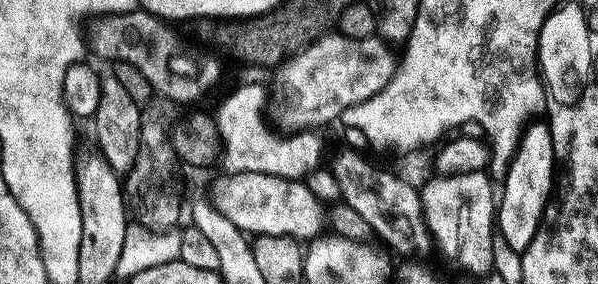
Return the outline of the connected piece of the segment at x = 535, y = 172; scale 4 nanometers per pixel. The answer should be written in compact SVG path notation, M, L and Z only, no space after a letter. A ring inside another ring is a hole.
M528 124L522 130L509 164L511 166L507 169L507 178L503 181L503 189L501 185L501 196L497 201L497 231L505 237L513 251L522 254L544 220L545 210L548 208L547 196L550 193L552 196L553 193L553 174L556 172L557 162L550 128L546 124Z

